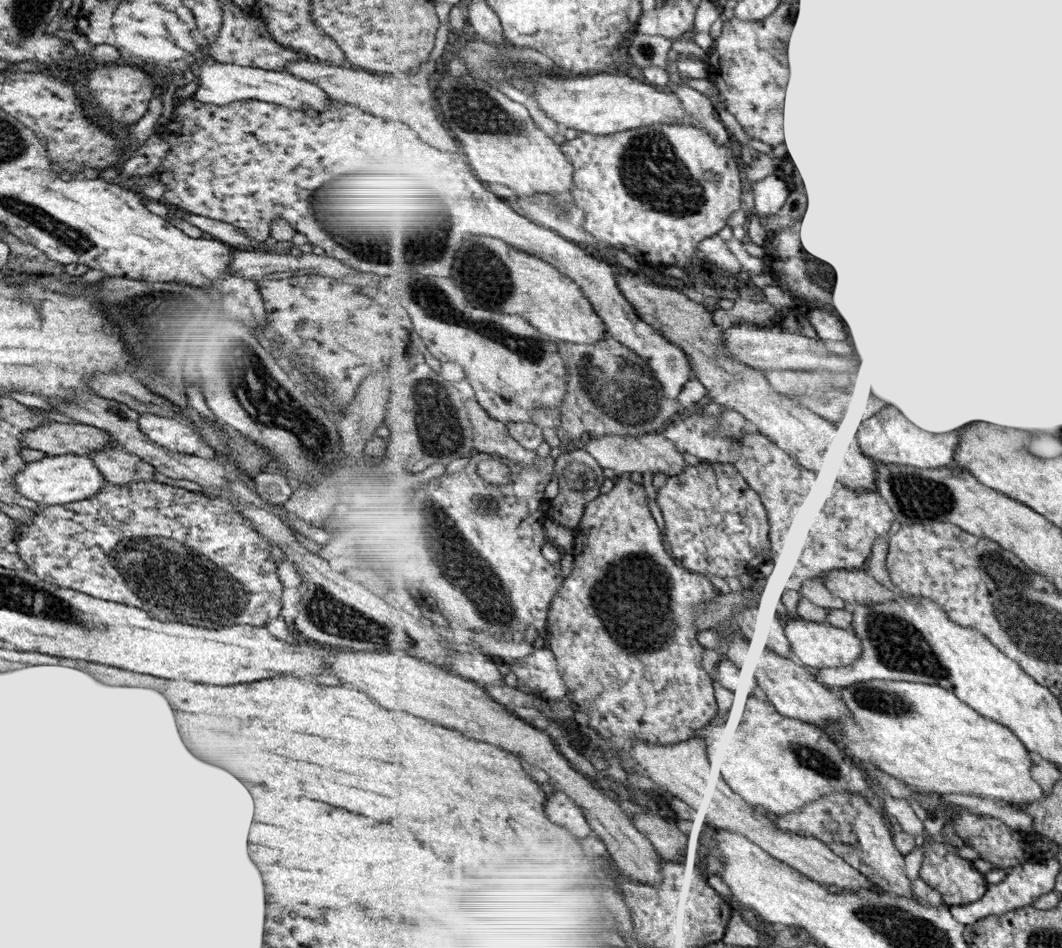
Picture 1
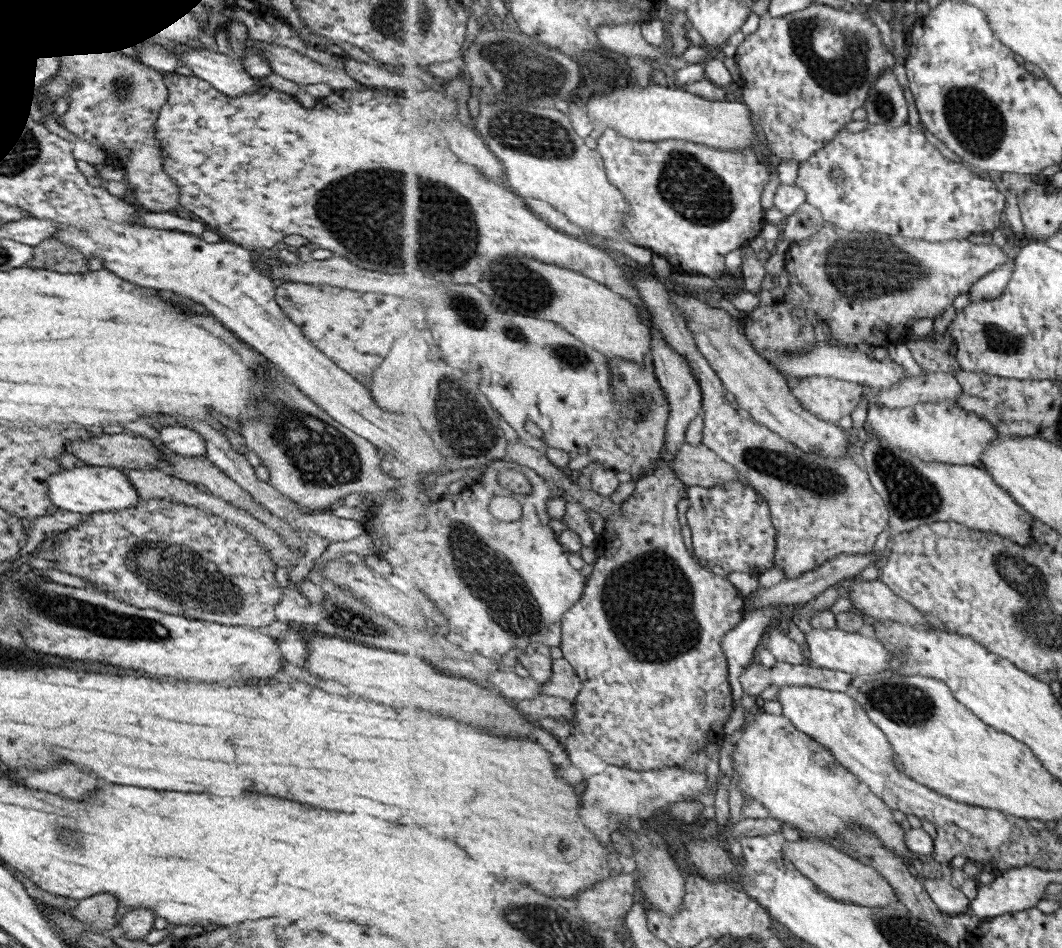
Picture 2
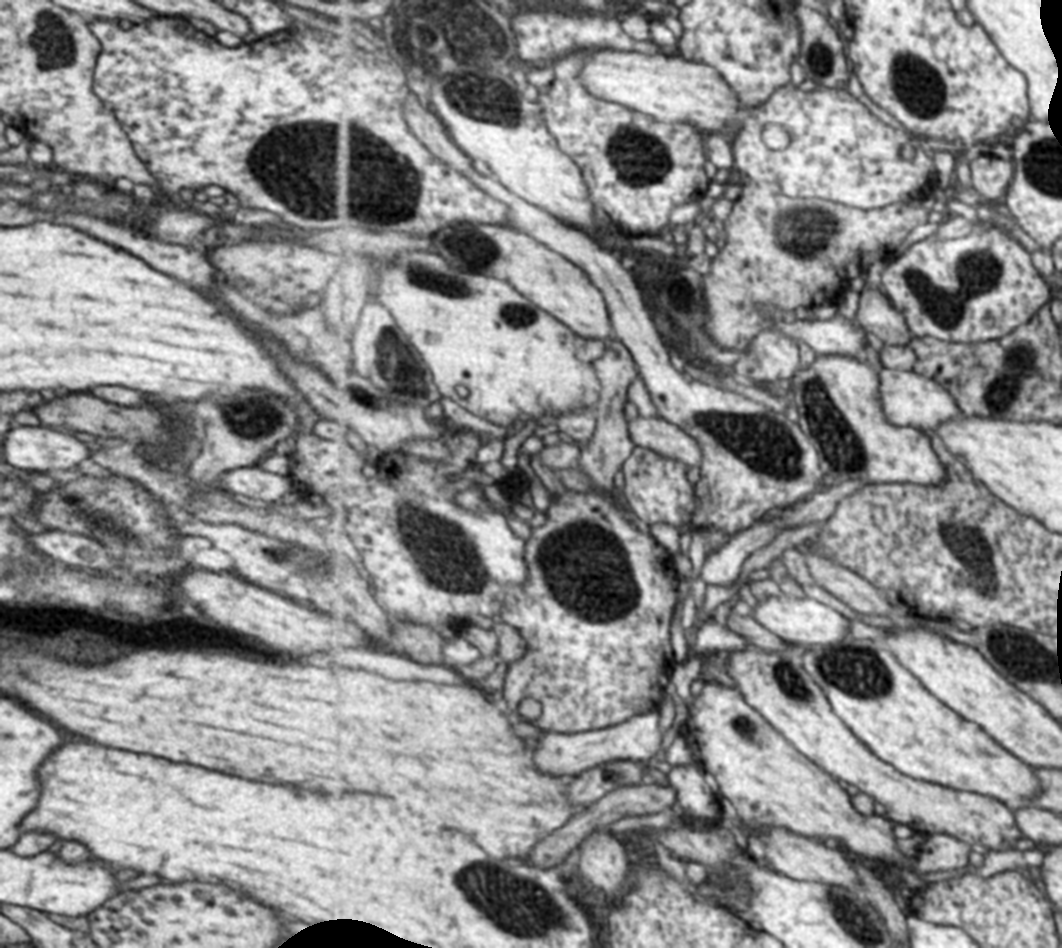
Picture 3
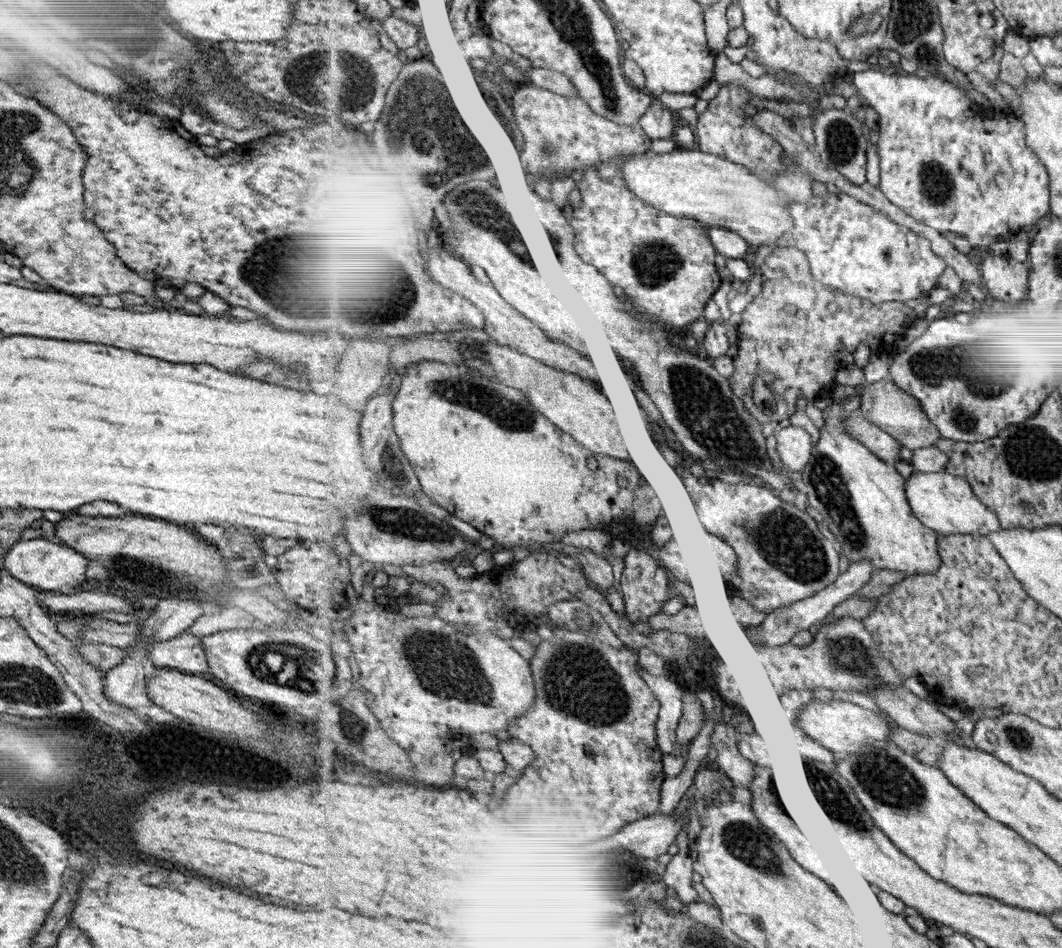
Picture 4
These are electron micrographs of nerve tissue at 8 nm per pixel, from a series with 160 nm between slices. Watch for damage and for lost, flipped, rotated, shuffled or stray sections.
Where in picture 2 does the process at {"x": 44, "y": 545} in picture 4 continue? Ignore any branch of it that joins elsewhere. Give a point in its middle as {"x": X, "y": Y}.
{"x": 88, "y": 490}

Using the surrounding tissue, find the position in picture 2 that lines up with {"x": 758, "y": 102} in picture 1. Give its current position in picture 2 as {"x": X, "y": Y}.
{"x": 777, "y": 107}

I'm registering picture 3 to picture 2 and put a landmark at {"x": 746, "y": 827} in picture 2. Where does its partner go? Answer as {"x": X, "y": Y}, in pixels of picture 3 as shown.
{"x": 672, "y": 786}

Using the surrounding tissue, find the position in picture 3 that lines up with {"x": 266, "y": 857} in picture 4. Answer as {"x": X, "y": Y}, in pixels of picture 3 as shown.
{"x": 275, "y": 749}

